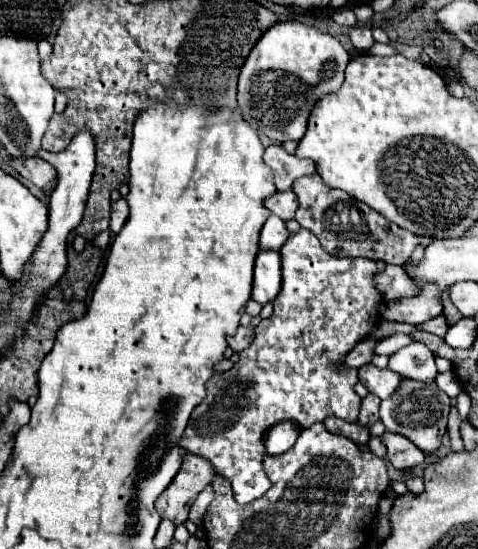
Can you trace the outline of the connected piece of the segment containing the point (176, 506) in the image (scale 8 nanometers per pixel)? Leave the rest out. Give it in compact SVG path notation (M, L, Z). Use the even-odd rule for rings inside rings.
M185 454L177 478L173 478L173 482L165 488L165 494L157 498L157 512L161 518L171 520L173 524L183 524L193 500L207 484L211 484L213 476L213 466L205 458Z

